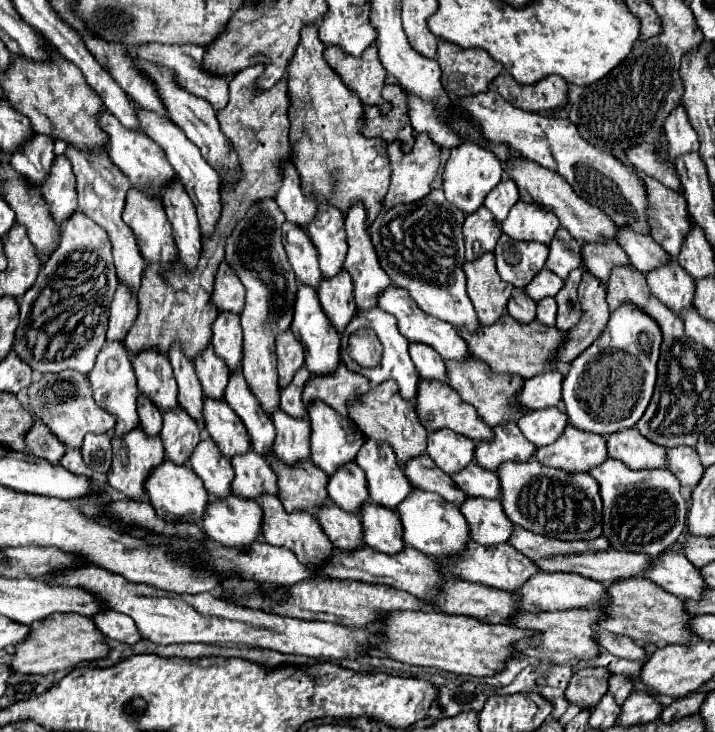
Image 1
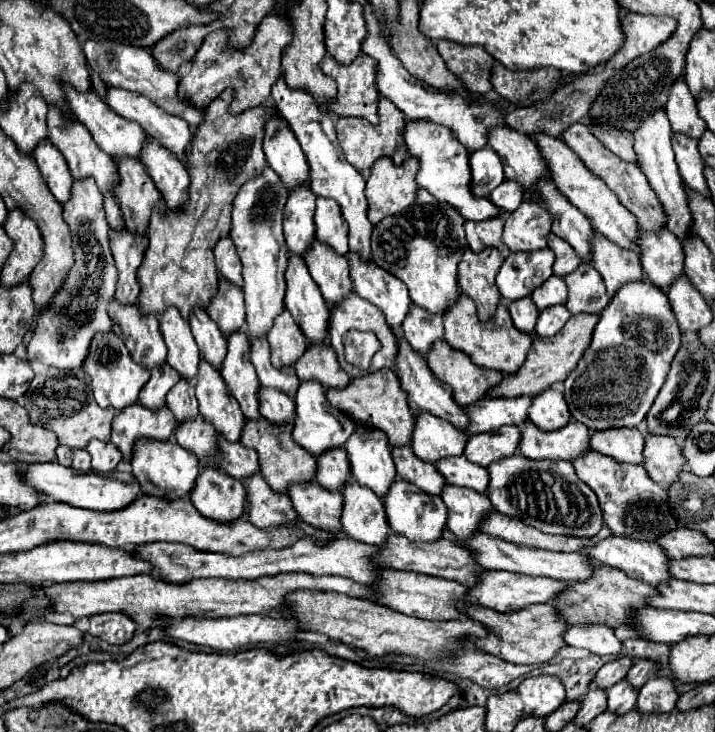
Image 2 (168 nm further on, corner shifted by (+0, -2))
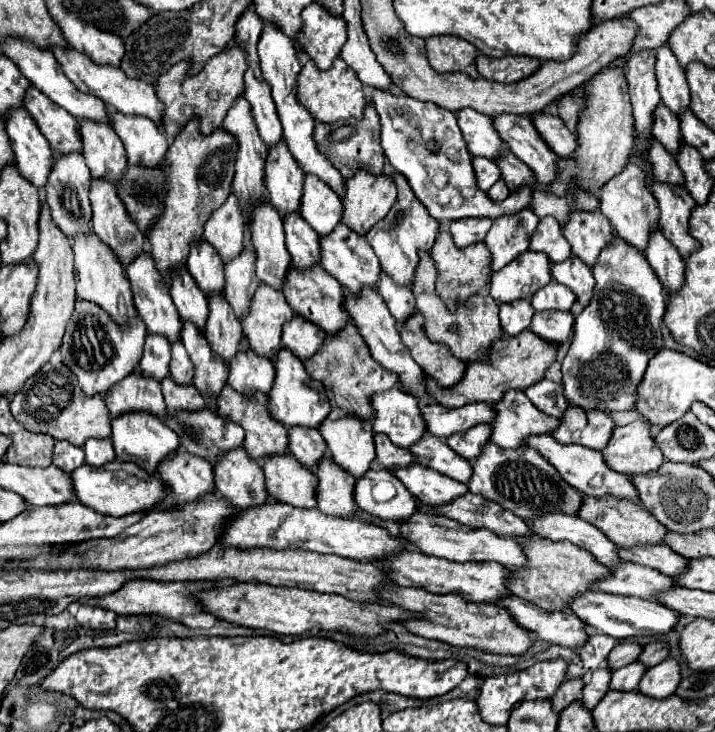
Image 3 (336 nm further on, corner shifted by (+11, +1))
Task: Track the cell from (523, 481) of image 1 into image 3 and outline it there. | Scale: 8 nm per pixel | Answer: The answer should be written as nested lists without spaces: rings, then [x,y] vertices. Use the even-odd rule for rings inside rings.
[[[486,443],[482,453],[472,461],[468,491],[496,501],[522,519],[528,519],[528,515],[540,515],[540,511],[564,511],[568,515],[576,515],[582,503],[582,495],[574,491],[574,487],[568,487],[568,483],[556,475],[556,469],[546,459],[540,459],[536,451],[528,447],[502,449],[494,443]]]

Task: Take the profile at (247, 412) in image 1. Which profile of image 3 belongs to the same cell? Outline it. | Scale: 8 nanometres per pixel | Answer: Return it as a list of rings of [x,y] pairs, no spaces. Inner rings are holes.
[[[208,295],[208,319],[204,335],[212,349],[216,349],[226,363],[242,347],[242,325],[238,323],[234,309],[226,301],[226,295]]]

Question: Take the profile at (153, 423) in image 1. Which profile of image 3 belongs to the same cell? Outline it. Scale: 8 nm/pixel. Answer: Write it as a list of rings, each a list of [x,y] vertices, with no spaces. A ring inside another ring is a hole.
[[[148,333],[144,355],[138,367],[144,371],[144,375],[164,379],[164,375],[168,375],[168,365],[170,365],[170,341],[164,335]]]

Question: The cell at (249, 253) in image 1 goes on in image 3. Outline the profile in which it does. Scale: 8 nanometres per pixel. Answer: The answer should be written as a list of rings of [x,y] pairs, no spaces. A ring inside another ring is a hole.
[[[240,95],[240,97],[234,101],[234,105],[230,107],[230,111],[228,111],[228,115],[226,115],[222,127],[224,127],[230,135],[234,135],[236,141],[238,141],[234,193],[236,193],[236,197],[240,199],[240,203],[242,203],[242,207],[244,207],[244,215],[248,217],[250,207],[264,197],[264,195],[262,195],[262,193],[264,193],[264,183],[262,183],[262,179],[264,179],[264,159],[266,159],[266,155],[268,155],[268,147],[264,145],[264,141],[262,141],[260,135],[258,135],[258,127],[256,127],[256,123],[254,123],[250,103],[244,99],[244,95]]]

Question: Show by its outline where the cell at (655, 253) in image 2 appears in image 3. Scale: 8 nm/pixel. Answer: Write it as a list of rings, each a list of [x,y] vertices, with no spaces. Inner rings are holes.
[[[628,163],[622,173],[612,177],[602,187],[598,201],[600,201],[600,213],[608,217],[616,233],[634,247],[638,247],[640,251],[644,251],[644,243],[648,243],[648,231],[652,231],[652,227],[658,227],[658,207],[648,189],[646,173],[636,163]]]

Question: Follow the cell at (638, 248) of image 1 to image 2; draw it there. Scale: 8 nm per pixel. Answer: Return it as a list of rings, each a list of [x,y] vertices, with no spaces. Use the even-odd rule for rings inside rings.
[[[537,134],[537,148],[547,158],[547,166],[551,166],[551,178],[555,186],[587,216],[591,218],[595,230],[609,238],[613,244],[617,244],[623,250],[631,250],[637,256],[641,254],[641,248],[637,244],[639,240],[639,226],[635,222],[635,216],[615,198],[615,194],[607,188],[607,184],[595,176],[591,170],[585,168],[585,164],[577,158],[577,154],[559,138],[547,138],[547,134]]]

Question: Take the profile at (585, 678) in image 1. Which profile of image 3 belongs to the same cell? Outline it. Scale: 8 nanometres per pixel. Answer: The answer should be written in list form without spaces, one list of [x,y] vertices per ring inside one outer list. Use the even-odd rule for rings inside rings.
[[[630,641],[618,643],[618,645],[610,651],[610,655],[608,655],[608,665],[610,665],[610,669],[614,671],[614,669],[620,669],[620,667],[630,665],[632,661],[638,659],[638,655],[642,653],[642,649],[644,649],[644,647],[638,645],[638,643],[630,643]]]

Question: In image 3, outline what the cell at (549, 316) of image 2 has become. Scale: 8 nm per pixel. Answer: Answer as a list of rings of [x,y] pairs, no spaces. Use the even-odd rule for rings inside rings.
[[[540,311],[534,313],[530,331],[540,335],[540,339],[548,341],[548,343],[556,343],[556,345],[564,345],[570,335],[572,335],[572,327],[574,327],[574,317],[568,311]]]

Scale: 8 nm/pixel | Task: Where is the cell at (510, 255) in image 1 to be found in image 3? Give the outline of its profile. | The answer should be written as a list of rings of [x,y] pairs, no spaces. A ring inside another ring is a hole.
[[[526,251],[520,259],[514,259],[508,267],[492,275],[490,295],[500,303],[532,299],[532,295],[550,281],[552,275],[548,255]]]

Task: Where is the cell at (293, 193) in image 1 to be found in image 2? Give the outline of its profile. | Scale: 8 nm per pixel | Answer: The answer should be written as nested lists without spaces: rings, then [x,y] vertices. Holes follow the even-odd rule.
[[[281,116],[275,118],[275,122],[267,122],[265,156],[289,192],[299,186],[309,186],[307,158],[287,120]]]

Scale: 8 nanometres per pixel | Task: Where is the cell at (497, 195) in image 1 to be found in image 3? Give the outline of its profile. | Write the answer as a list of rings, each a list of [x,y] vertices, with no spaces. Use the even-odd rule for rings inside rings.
[[[502,179],[496,181],[494,187],[488,191],[488,197],[490,197],[492,201],[504,201],[508,195],[510,195],[510,191],[508,191],[508,187],[506,187],[506,183],[504,183]]]

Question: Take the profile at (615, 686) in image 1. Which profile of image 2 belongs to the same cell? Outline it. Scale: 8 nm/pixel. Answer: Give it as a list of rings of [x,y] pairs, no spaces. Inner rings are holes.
[[[635,660],[625,678],[627,678],[627,682],[629,682],[633,688],[639,690],[649,678],[655,676],[657,668],[659,668],[659,666],[657,666],[655,662],[651,662],[651,660]]]

